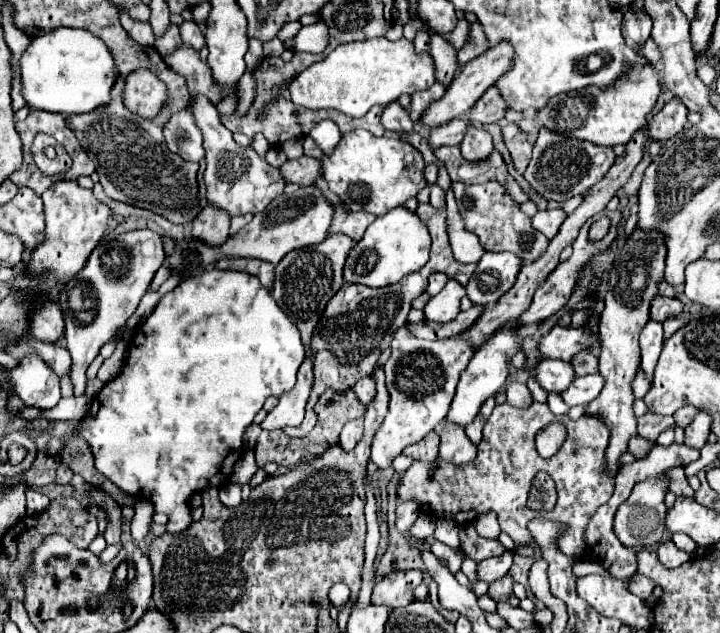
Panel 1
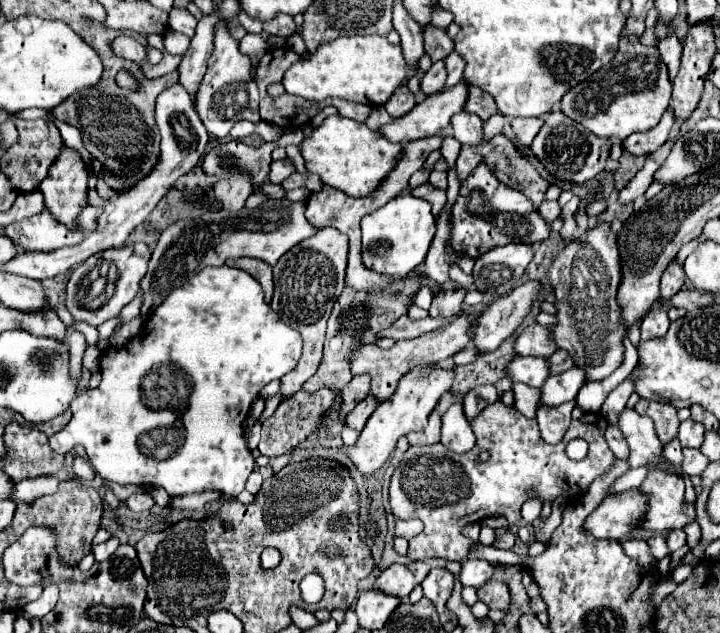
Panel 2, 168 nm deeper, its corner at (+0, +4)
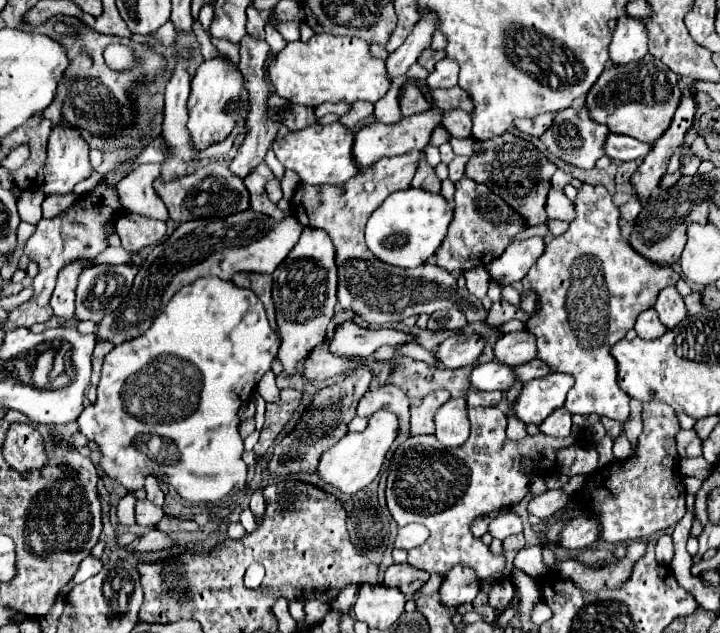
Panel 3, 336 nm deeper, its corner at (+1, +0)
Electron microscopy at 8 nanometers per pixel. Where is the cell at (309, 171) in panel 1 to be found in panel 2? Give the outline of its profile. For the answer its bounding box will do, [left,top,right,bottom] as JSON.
[269,158,295,184]

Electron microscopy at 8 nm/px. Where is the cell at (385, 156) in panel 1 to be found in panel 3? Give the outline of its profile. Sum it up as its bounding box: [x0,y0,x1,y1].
[272,122,358,184]

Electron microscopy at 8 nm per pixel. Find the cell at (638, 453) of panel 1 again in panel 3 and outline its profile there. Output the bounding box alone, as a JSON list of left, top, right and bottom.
[521,184,680,422]

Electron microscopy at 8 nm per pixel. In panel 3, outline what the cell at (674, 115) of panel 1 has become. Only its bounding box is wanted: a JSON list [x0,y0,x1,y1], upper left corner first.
[604,134,650,162]

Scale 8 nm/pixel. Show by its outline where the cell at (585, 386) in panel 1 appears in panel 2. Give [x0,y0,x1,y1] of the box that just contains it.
[541,368,585,406]

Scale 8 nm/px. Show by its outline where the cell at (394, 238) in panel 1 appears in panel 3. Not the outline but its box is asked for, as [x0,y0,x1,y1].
[366,188,454,268]

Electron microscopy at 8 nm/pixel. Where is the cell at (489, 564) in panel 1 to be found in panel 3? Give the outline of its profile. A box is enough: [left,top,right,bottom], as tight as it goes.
[440,566,480,608]

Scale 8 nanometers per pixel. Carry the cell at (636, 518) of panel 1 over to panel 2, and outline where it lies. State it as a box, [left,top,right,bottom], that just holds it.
[585,488,647,540]

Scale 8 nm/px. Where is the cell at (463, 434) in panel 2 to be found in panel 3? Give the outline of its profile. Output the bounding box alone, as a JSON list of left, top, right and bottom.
[434,398,470,446]

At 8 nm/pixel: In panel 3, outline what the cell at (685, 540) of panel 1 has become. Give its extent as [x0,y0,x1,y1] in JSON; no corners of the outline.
[656,534,674,566]

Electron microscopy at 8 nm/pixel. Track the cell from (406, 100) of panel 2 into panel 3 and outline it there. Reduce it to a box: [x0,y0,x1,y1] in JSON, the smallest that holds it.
[400,84,432,116]

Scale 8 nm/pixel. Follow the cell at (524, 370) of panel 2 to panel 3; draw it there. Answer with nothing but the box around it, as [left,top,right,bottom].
[468,360,514,392]

